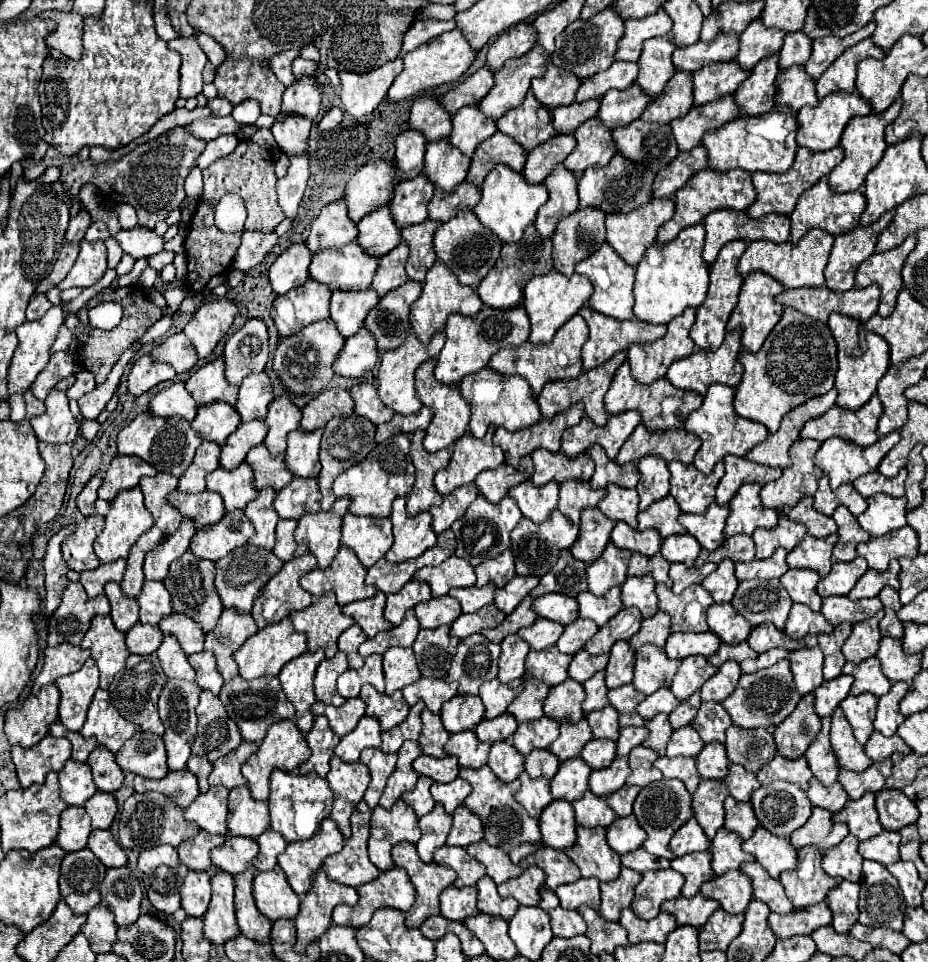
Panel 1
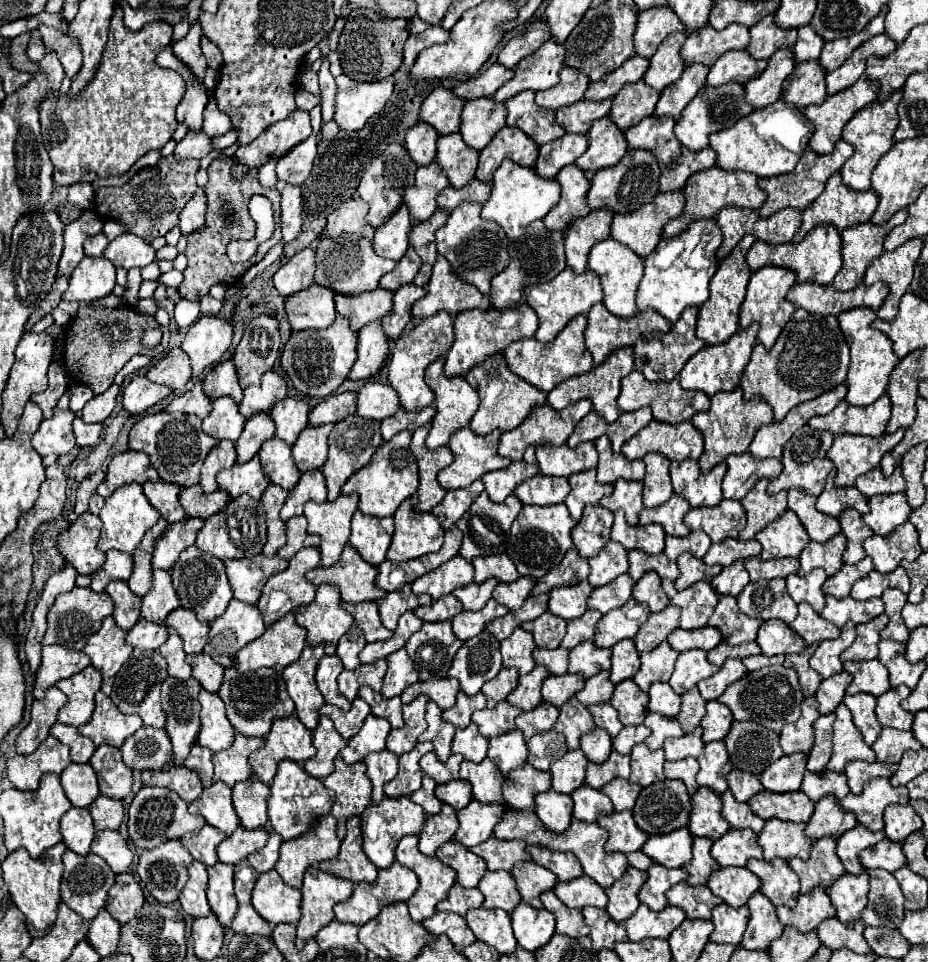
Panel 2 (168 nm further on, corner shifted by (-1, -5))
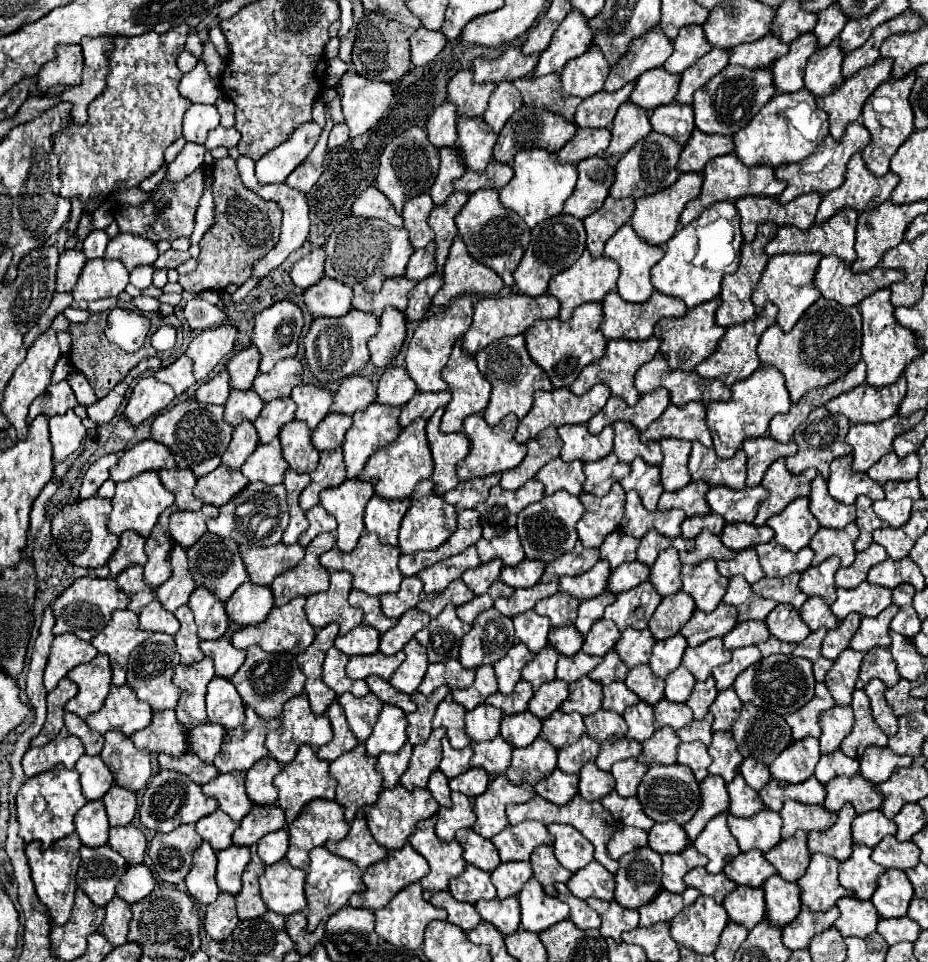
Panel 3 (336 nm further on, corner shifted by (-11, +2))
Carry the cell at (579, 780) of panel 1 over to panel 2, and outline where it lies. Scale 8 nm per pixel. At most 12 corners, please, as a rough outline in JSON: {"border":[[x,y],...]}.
{"border":[[567,751],[549,769],[553,789],[573,793],[585,781],[587,757]]}

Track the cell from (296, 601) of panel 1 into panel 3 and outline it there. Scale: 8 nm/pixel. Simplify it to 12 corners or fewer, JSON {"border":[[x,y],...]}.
{"border":[[319,534],[305,558],[273,580],[275,606],[329,588],[319,556],[335,534]]}

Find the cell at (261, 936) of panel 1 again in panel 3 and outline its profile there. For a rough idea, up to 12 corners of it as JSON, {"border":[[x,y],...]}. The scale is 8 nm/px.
{"border":[[251,848],[237,894],[239,920],[261,916],[267,906],[259,896],[265,864]]}

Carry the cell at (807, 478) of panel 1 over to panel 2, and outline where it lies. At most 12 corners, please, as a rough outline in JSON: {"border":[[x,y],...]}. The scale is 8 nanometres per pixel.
{"border":[[809,425],[785,443],[783,471],[769,495],[797,487],[817,497],[823,487],[805,485],[799,471],[823,471],[831,431]]}

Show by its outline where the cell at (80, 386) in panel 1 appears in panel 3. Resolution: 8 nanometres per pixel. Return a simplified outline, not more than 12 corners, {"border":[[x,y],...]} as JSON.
{"border":[[81,372],[69,374],[77,402],[91,406],[97,402],[93,386]]}

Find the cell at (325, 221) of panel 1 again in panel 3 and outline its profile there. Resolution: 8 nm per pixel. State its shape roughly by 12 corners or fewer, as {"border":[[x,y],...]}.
{"border":[[367,188],[351,206],[353,216],[379,218],[401,228],[391,202]]}

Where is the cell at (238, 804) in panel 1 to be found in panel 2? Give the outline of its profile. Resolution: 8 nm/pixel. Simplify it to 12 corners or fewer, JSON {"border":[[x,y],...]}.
{"border":[[255,775],[233,785],[241,827],[267,823],[269,785]]}

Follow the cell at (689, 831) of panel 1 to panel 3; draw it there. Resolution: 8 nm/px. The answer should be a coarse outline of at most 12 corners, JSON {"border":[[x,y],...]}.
{"border":[[665,822],[649,830],[649,848],[683,852],[691,840],[683,826]]}

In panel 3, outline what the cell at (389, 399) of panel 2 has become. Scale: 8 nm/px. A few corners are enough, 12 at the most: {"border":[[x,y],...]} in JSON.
{"border":[[387,368],[377,402],[405,406],[417,392],[405,368]]}

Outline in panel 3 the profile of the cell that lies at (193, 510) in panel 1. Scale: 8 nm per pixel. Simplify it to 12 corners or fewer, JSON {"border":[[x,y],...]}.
{"border":[[223,464],[201,476],[195,496],[223,506],[247,486],[247,478]]}

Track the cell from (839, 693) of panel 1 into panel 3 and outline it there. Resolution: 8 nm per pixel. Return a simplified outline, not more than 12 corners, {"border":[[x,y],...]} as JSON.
{"border":[[863,652],[839,654],[827,684],[839,706],[851,704]]}

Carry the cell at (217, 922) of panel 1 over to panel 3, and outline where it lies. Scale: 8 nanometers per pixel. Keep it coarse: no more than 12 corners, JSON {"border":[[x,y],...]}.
{"border":[[249,848],[217,852],[217,886],[237,896]]}

